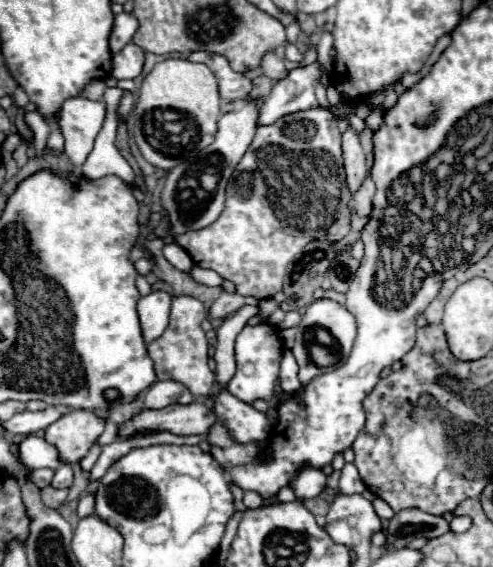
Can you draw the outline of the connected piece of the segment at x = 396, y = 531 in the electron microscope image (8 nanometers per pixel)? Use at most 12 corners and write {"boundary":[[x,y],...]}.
{"boundary":[[416,507],[398,511],[386,529],[388,551],[436,539],[450,521]]}

